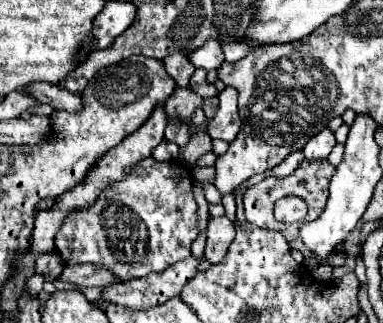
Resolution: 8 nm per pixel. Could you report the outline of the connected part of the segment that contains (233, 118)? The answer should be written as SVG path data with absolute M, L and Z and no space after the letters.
M225 87L219 93L219 111L207 123L207 133L211 139L223 139L231 143L241 129L241 119L237 113L237 91L233 87Z

